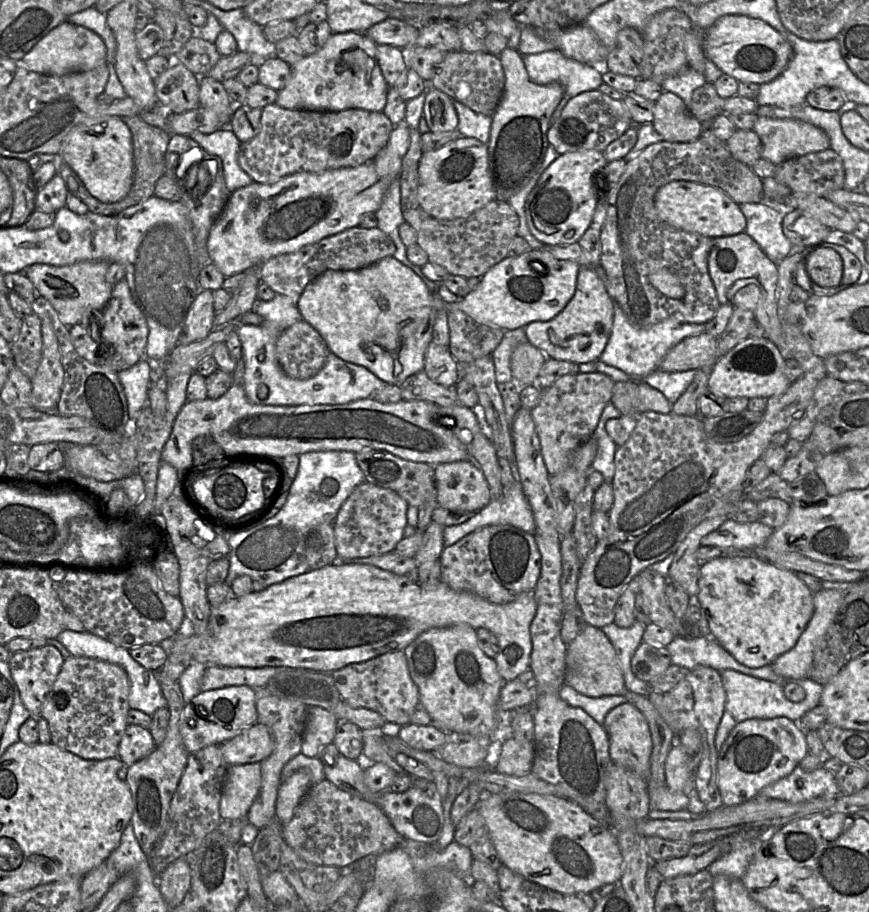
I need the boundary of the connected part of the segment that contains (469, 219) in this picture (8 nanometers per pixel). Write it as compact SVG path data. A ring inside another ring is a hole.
M410 128L410 146L401 161L401 211L405 222L416 232L417 245L423 249L428 261L444 267L449 274L466 279L482 277L490 268L508 257L511 240L517 236L519 217L505 201L493 200L464 218L440 220L428 215L417 198L419 187L418 167L421 156L421 134Z

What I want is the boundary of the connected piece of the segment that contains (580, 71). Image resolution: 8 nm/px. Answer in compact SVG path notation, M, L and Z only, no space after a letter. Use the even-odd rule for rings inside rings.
M557 49L523 55L523 62L534 83L547 85L557 82L563 86L564 97L553 112L553 122L572 98L586 91L598 90L604 83L603 66L578 62Z

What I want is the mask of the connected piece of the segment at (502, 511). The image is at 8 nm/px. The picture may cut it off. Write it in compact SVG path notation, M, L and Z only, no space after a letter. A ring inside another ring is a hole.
M517 469L514 482L503 487L500 497L492 498L483 509L462 524L444 527L444 547L450 547L470 533L491 525L511 525L532 535L535 533L533 512L524 495Z

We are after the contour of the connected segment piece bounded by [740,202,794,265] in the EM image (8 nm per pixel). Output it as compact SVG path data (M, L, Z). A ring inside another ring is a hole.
M763 202L740 204L740 209L747 219L745 233L778 265L794 247L783 232L786 213Z

